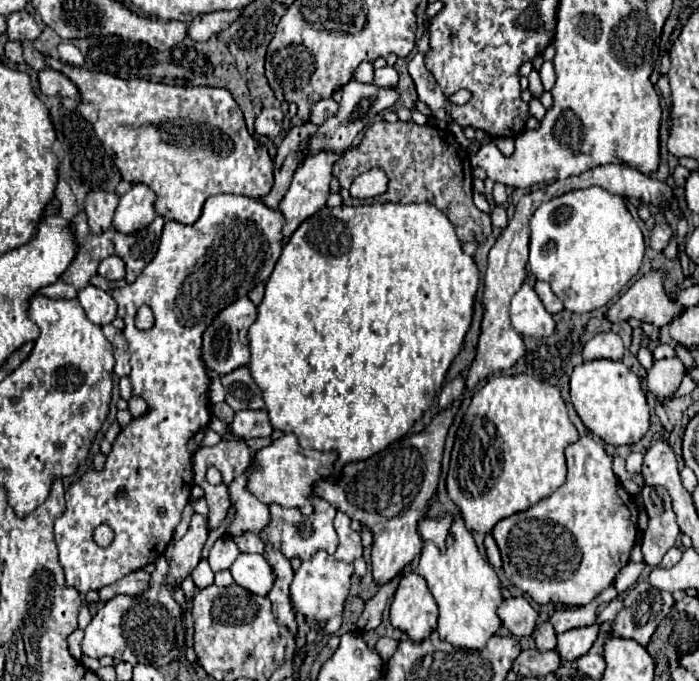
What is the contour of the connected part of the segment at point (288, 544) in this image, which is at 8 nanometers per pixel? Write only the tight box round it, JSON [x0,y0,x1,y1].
[232,496,338,560]

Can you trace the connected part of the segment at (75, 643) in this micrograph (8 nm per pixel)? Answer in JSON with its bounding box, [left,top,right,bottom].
[68,628,84,660]

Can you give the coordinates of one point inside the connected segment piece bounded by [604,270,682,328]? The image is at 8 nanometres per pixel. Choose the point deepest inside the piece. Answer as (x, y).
(646, 300)

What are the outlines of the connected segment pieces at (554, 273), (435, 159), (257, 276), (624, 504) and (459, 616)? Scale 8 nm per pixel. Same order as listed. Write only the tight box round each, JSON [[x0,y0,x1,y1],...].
[[530,188,644,314],[334,120,492,244],[54,194,282,594],[492,436,638,606],[416,520,502,650]]

